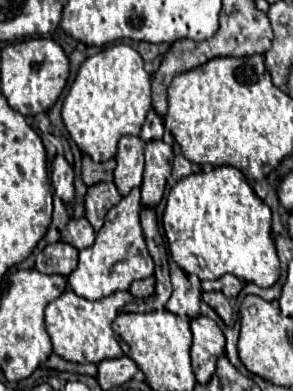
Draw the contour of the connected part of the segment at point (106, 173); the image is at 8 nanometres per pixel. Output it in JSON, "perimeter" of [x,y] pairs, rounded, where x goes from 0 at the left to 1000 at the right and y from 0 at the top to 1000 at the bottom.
{"perimeter":[[[283,399],[283,465],[297,476],[338,471],[338,465],[379,465],[386,460],[379,435],[386,435],[386,409],[365,419],[324,419],[304,399]]]}

